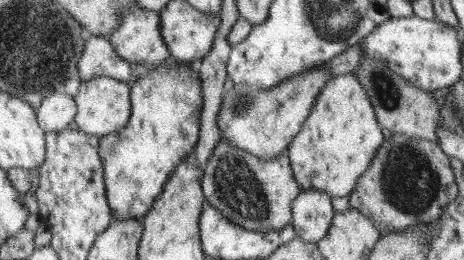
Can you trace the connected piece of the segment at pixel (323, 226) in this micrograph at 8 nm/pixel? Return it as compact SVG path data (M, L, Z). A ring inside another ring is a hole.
M303 191L294 202L293 221L296 235L319 243L331 229L336 212L331 197L325 191Z

